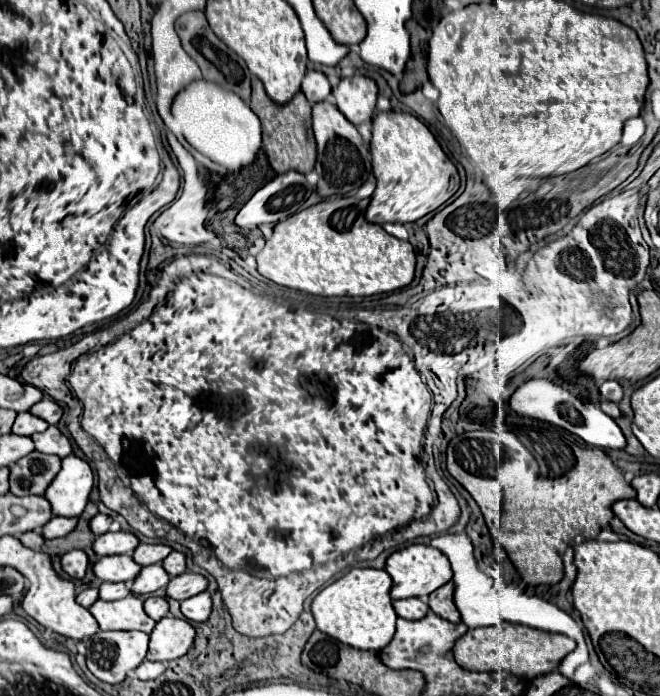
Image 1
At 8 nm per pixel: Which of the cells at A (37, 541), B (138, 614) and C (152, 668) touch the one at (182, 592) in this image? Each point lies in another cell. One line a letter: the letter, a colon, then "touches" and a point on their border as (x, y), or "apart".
A: apart
B: apart
C: apart

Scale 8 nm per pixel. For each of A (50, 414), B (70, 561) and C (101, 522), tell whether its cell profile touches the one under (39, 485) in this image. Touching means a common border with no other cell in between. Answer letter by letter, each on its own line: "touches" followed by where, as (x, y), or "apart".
A: apart
B: apart
C: apart

